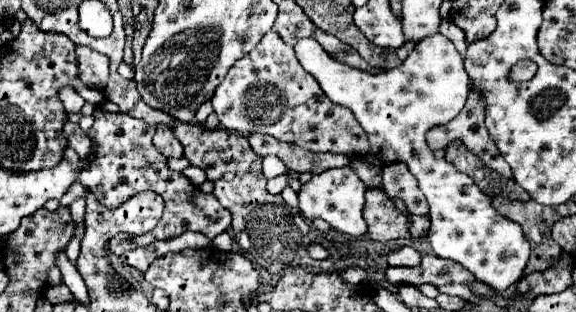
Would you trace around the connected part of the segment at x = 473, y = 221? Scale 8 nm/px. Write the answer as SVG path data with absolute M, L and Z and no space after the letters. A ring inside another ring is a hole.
M438 33L436 37L426 37L416 43L414 51L400 67L376 75L332 59L316 39L300 39L294 45L294 53L300 65L318 81L326 97L348 107L358 123L362 123L370 137L370 151L362 159L378 167L406 163L410 173L418 179L430 205L432 225L428 239L434 253L460 263L476 281L504 295L504 291L522 277L530 257L530 243L522 227L500 215L492 207L492 199L482 193L466 173L460 173L452 161L436 159L426 143L426 133L432 127L452 121L462 111L468 97L468 73L452 41Z

